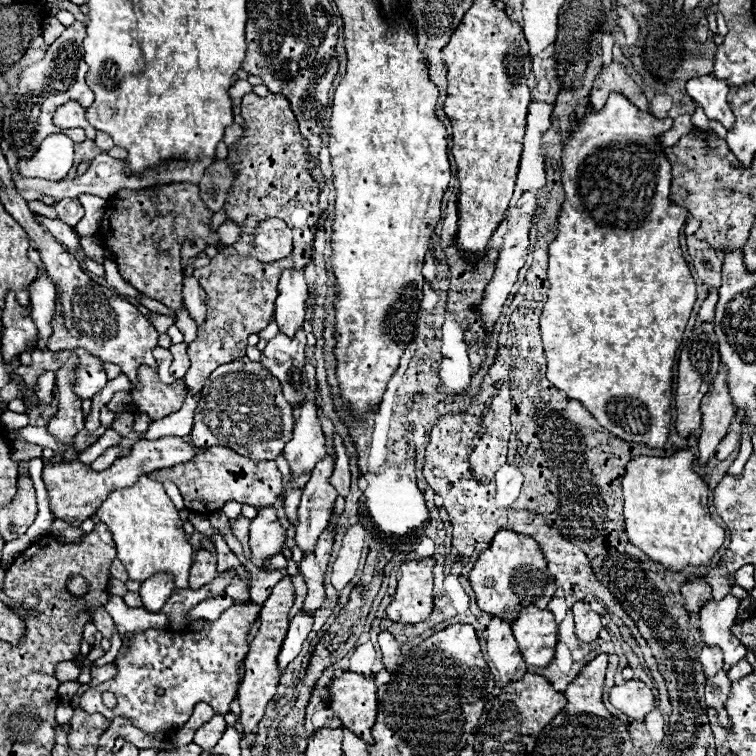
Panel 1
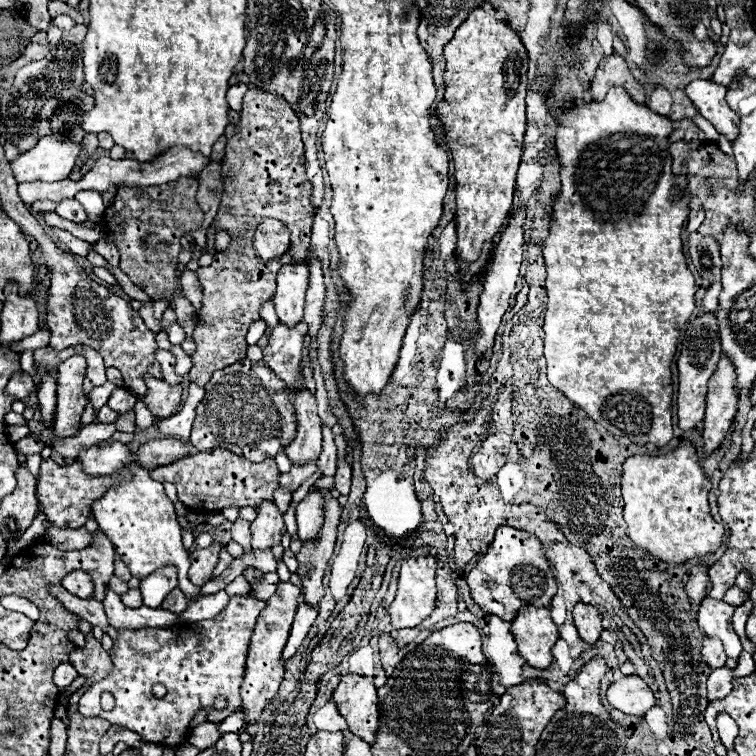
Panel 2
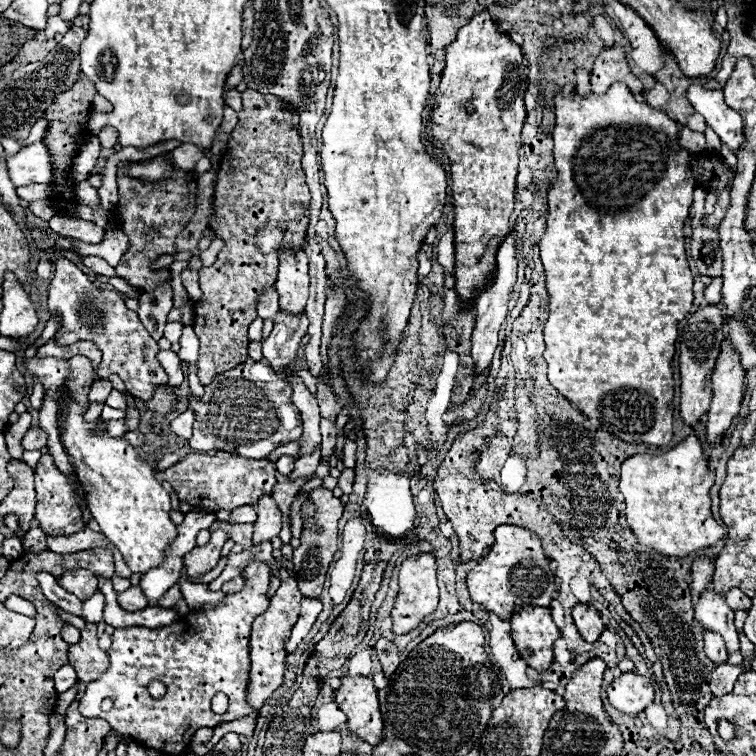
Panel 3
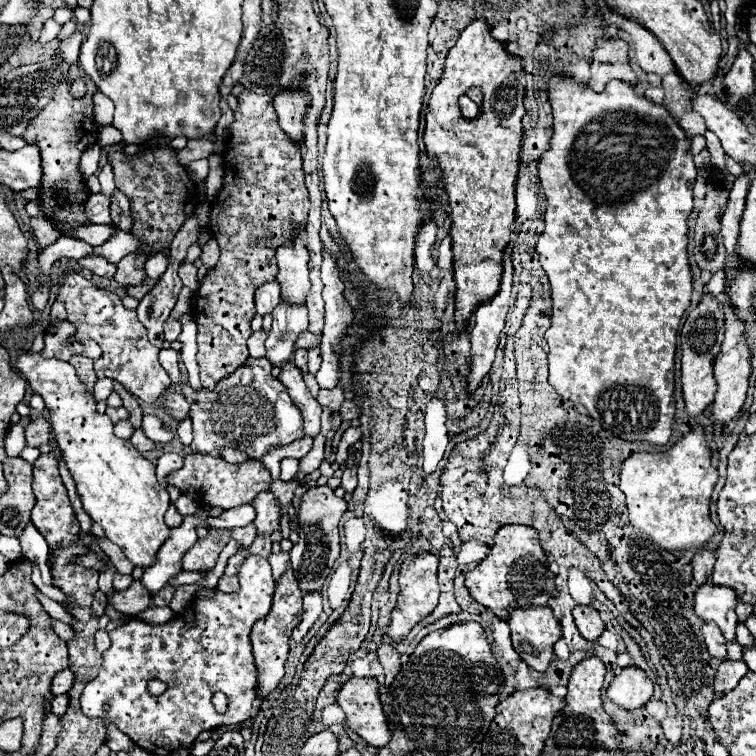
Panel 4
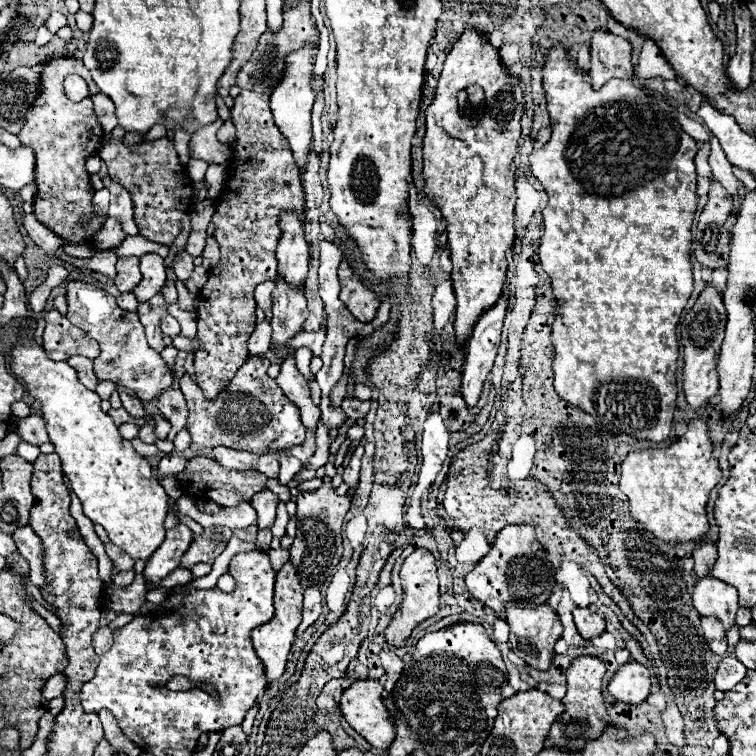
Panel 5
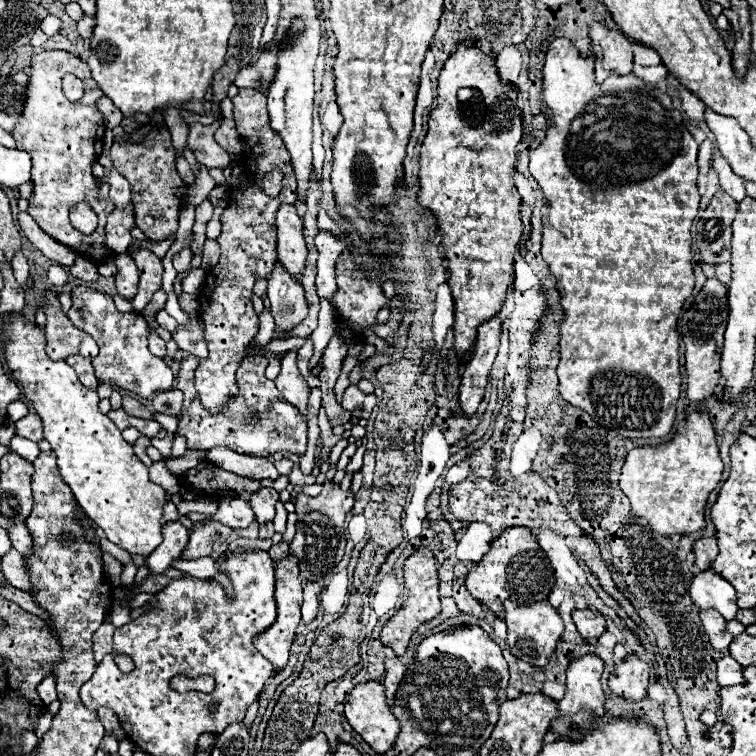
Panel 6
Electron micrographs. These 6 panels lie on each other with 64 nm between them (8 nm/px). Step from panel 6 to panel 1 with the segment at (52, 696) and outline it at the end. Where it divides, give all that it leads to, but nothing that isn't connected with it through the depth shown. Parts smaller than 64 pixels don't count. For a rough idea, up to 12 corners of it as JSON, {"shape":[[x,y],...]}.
{"shape":[[76,662],[56,666],[58,682],[72,682],[80,676]]}

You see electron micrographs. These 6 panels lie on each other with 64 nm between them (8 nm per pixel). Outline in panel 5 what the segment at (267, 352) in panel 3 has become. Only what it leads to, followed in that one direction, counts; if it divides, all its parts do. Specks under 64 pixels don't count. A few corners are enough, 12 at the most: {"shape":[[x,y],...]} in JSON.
{"shape":[[276,276],[272,292],[272,352],[284,344],[308,318],[304,294]]}

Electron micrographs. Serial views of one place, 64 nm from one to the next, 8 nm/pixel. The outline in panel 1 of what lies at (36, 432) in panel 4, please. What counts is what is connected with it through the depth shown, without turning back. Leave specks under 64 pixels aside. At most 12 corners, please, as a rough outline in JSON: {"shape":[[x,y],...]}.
{"shape":[[12,442],[12,460],[28,462],[42,456],[42,446]]}

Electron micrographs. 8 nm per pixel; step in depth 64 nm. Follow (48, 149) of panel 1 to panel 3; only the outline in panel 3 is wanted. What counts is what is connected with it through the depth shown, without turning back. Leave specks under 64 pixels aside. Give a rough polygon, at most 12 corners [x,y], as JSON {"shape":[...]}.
{"shape":[[34,142],[4,162],[16,188],[54,180],[50,154]]}

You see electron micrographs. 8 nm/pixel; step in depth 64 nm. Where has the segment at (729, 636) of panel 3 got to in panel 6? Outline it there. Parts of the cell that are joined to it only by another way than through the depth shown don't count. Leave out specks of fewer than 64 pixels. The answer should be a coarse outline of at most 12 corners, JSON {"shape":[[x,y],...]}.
{"shape":[[712,568],[692,578],[700,610],[716,608],[726,620],[738,612],[734,586]]}

